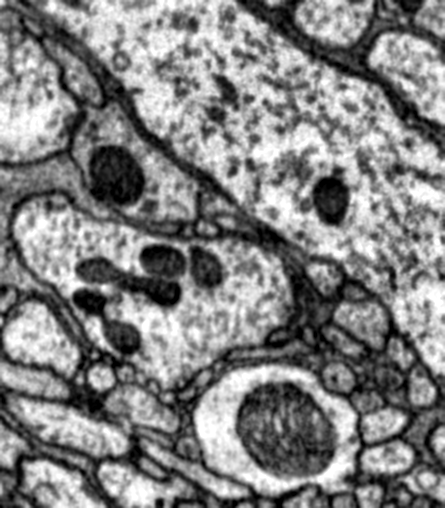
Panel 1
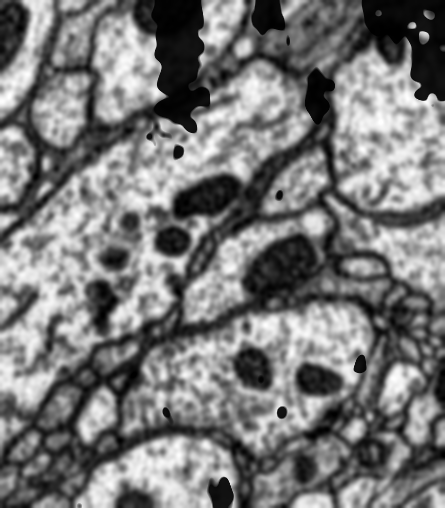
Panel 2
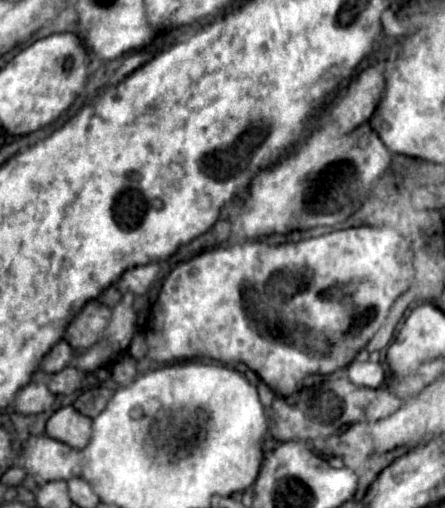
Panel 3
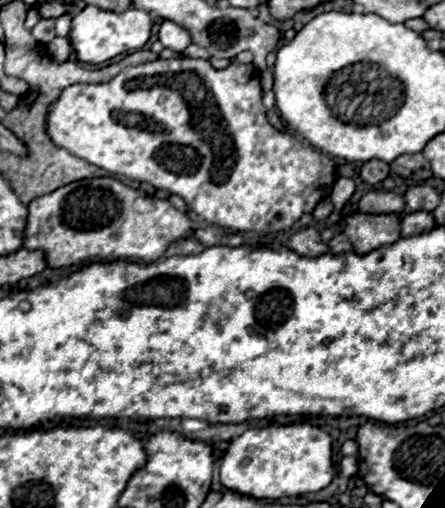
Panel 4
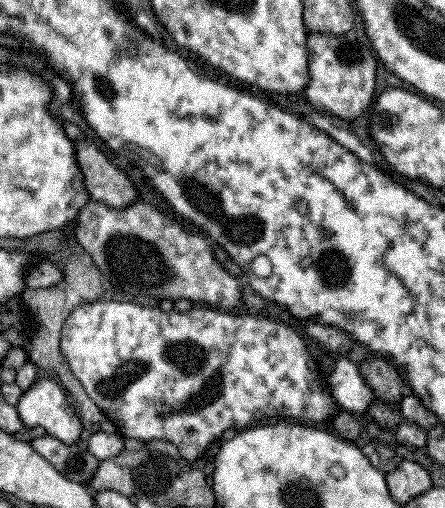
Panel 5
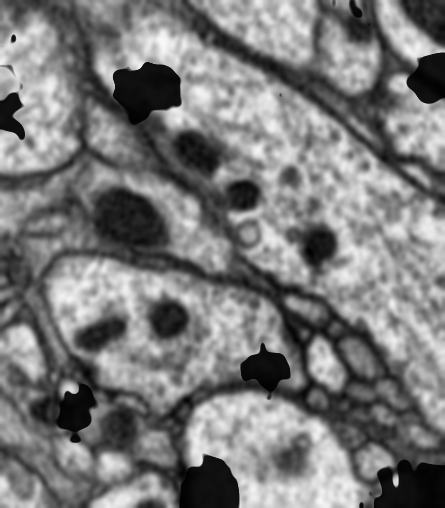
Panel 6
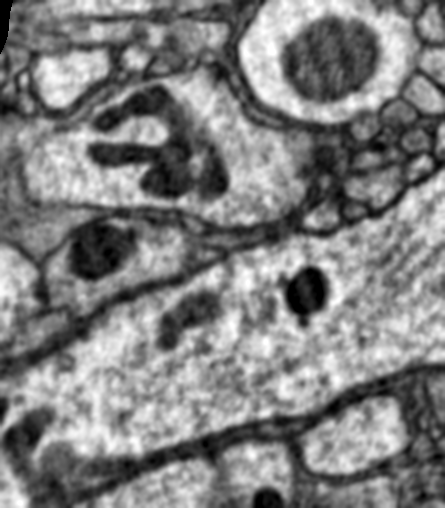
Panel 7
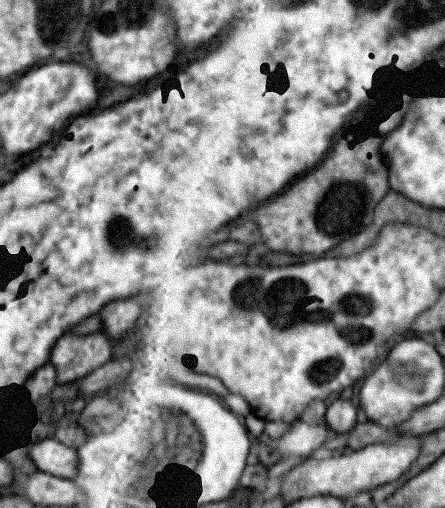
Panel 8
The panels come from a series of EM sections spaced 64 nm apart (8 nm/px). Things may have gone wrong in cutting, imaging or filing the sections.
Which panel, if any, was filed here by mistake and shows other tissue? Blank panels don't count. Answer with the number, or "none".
none

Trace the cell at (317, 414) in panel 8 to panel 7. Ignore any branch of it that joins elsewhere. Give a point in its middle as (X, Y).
(158, 66)

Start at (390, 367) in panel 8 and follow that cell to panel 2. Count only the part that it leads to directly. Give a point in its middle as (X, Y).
(404, 377)

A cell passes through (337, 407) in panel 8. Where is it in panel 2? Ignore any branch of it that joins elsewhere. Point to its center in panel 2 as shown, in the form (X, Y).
(354, 432)

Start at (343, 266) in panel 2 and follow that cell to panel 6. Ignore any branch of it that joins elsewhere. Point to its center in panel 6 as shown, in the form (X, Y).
(51, 221)

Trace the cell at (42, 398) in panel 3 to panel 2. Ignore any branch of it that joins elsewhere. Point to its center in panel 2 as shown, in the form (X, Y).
(0, 489)

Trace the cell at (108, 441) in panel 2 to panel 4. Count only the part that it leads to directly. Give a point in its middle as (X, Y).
(373, 171)

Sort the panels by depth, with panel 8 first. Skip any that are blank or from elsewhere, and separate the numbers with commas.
8, 1, 7, 4, 3, 5, 6, 2

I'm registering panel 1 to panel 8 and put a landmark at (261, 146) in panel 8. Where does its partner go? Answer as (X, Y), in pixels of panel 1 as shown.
(196, 117)

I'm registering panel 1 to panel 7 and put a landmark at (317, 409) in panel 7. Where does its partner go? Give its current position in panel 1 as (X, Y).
(377, 92)

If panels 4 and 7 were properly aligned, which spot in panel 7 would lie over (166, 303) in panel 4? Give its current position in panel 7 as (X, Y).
(205, 319)

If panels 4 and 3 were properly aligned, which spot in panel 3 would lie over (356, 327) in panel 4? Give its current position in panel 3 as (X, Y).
(51, 237)

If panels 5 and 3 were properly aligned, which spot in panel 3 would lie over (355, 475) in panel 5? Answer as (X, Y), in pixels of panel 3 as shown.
(119, 417)

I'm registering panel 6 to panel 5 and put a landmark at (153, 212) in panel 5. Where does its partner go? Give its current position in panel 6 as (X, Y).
(146, 168)

